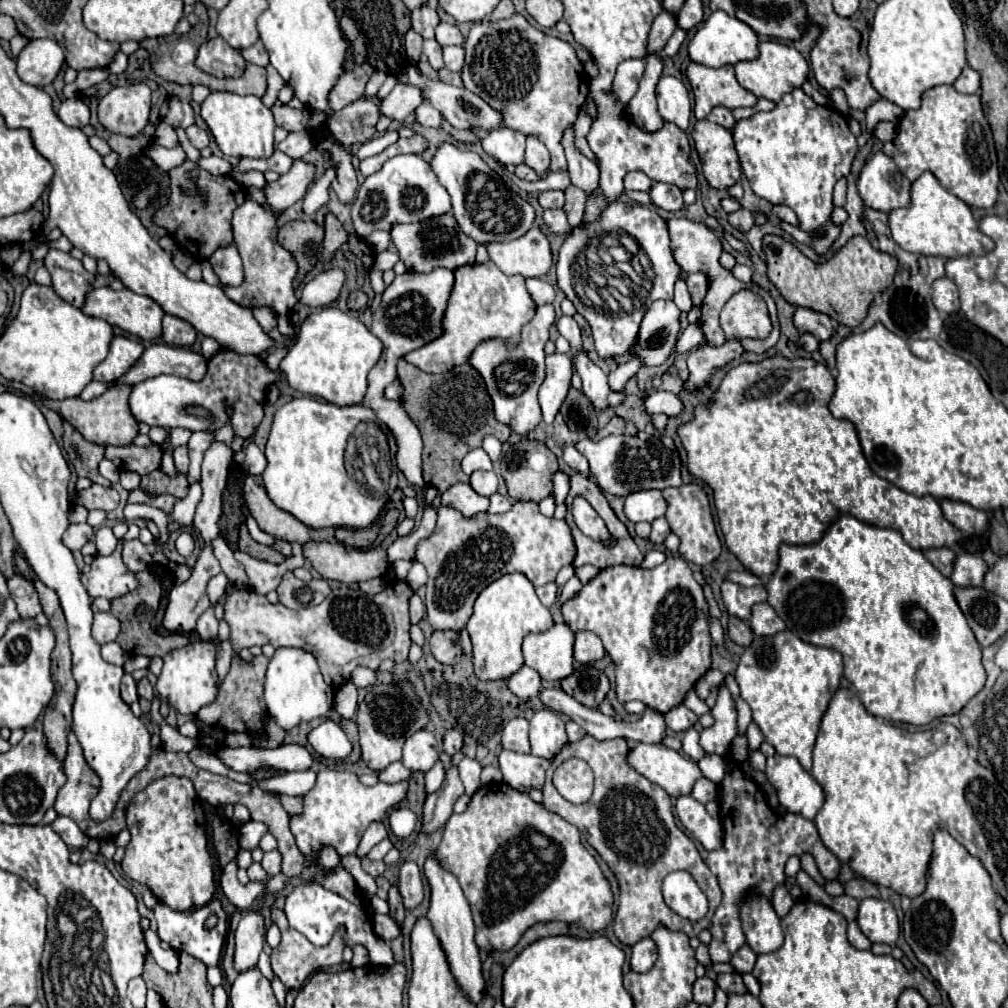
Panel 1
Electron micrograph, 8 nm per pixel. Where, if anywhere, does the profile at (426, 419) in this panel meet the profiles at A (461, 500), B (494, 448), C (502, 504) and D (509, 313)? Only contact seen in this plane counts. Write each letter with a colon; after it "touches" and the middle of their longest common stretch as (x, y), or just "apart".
A: touches (454, 483)
B: touches (492, 435)
C: apart
D: touches (431, 373)

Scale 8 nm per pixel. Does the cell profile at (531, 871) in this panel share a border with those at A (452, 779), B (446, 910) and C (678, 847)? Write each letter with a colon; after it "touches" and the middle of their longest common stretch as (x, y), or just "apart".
A: touches (448, 819)
B: touches (463, 894)
C: touches (561, 817)

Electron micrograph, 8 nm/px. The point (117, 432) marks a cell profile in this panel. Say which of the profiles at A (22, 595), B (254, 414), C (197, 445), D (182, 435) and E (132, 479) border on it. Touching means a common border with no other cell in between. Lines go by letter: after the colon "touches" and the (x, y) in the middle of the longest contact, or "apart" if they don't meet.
A: apart
B: touches (129, 407)
C: apart
D: apart
E: apart

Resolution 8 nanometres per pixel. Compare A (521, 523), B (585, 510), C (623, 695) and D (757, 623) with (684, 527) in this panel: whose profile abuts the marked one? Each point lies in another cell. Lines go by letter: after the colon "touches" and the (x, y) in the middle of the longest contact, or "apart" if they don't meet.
A: apart
B: apart
C: touches (686, 560)
D: apart

